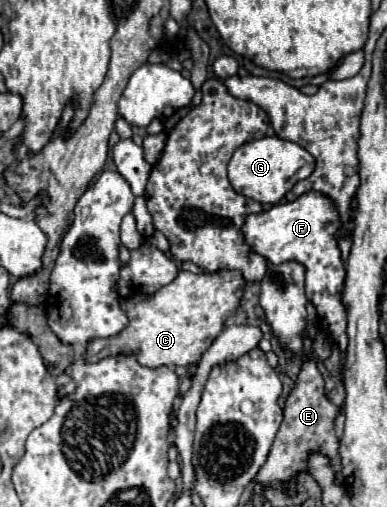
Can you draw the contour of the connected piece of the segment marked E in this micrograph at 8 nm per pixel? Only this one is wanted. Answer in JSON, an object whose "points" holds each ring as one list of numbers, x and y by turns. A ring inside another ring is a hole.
{"points":[[307,360,299,372,293,392,289,394,289,398,285,402,283,422,281,422,281,428,279,428,277,438,273,442,273,448,269,452,269,458,261,466,261,470,255,478,263,486,269,486,269,484,277,486,279,482,291,480,299,470,307,470,305,462,309,458,309,452,313,452,313,450,321,450,331,460,331,466,339,468,339,458,335,458,337,448,339,448,339,440,333,430,333,420,337,416,337,408,325,398,323,386,325,386,325,382,323,382,321,372,317,370,317,364]]}

